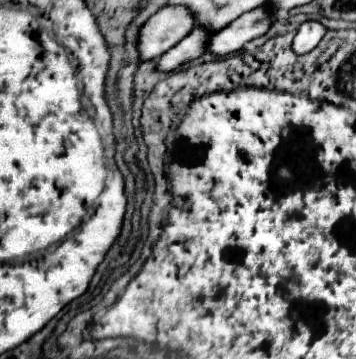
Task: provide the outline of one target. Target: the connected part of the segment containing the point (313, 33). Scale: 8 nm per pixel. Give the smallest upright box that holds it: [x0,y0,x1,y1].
[292,21,326,55]

